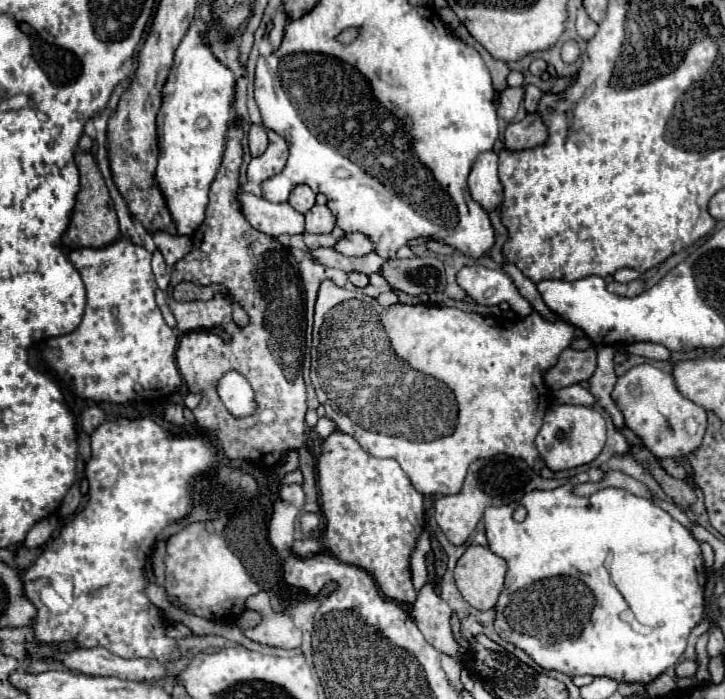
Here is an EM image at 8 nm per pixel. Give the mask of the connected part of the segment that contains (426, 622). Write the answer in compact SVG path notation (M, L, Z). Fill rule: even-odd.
M429 584L419 590L411 610L411 618L415 620L429 644L433 644L441 652L457 656L459 644L453 638L451 608L435 594Z

